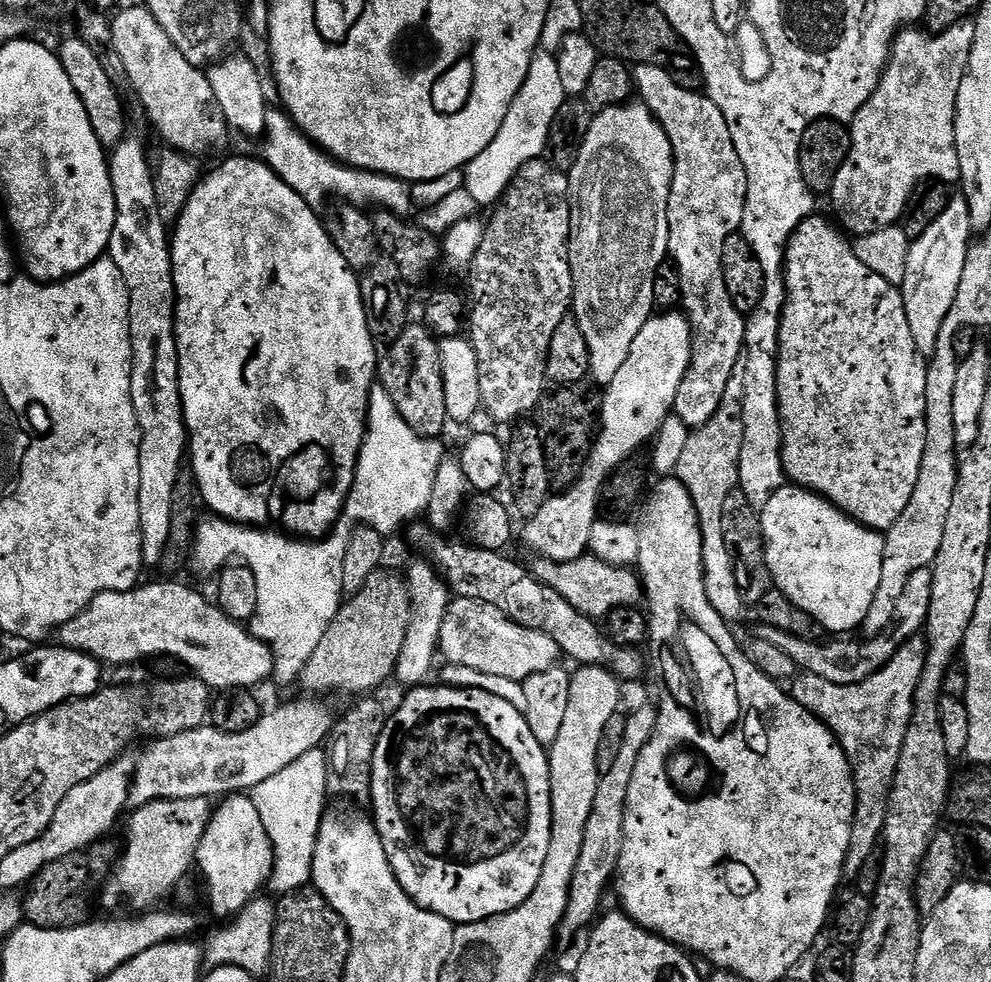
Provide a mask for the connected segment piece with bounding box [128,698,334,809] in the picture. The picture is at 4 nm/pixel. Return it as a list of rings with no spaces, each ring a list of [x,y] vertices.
[[[304,698],[308,700],[292,700],[289,704],[284,704],[281,708],[276,708],[273,712],[265,711],[261,715],[259,722],[254,726],[250,726],[241,732],[223,732],[211,726],[202,728],[195,728],[194,730],[186,730],[182,734],[174,734],[173,736],[161,735],[157,744],[152,744],[144,752],[144,757],[134,764],[134,775],[132,777],[132,787],[128,790],[128,803],[133,809],[142,807],[143,804],[148,804],[152,800],[181,800],[182,798],[202,798],[207,796],[209,798],[223,798],[233,794],[244,794],[249,790],[256,788],[262,782],[266,782],[266,778],[274,778],[274,774],[278,774],[278,770],[286,770],[286,766],[290,766],[290,762],[298,762],[298,758],[302,758],[302,754],[307,752],[315,752],[321,747],[320,743],[329,739],[330,733],[334,728],[334,719],[328,713],[328,708],[324,704],[319,704],[319,699]]]

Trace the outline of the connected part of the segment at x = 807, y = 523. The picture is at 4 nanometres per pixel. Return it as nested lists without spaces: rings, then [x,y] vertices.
[[[785,486],[772,495],[770,502],[766,502],[766,506],[760,512],[760,529],[764,535],[764,557],[772,575],[772,583],[779,592],[786,594],[786,598],[790,598],[790,602],[794,602],[794,606],[802,606],[802,610],[806,610],[806,614],[810,614],[810,618],[814,618],[823,626],[825,633],[855,633],[852,631],[855,628],[857,631],[863,625],[866,614],[870,614],[870,602],[874,602],[874,594],[878,594],[878,582],[882,582],[884,536],[877,529],[864,527],[863,524],[858,523],[857,520],[840,511],[835,504],[825,500],[824,497],[818,496],[816,493],[808,491],[807,488],[799,486]]]

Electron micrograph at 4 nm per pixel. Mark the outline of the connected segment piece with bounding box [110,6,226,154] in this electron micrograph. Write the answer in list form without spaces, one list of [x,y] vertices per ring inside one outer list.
[[[143,6],[124,8],[110,20],[112,26],[111,51],[122,58],[122,66],[126,66],[126,78],[130,78],[130,86],[138,94],[142,106],[148,115],[148,124],[156,127],[161,138],[165,140],[169,149],[191,153],[191,148],[212,148],[226,133],[224,115],[220,113],[218,102],[212,93],[212,87],[207,75],[201,69],[195,68],[186,58],[182,58],[182,50],[170,42],[166,30],[158,26],[154,14],[150,14]]]

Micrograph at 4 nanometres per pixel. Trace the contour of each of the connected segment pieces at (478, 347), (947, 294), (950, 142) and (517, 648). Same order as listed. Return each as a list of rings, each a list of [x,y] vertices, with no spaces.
[[[544,158],[529,160],[526,166],[522,166],[522,170],[518,170],[516,176],[511,177],[508,186],[509,188],[504,192],[504,201],[497,206],[496,213],[490,218],[487,217],[484,237],[470,265],[470,271],[472,271],[472,296],[470,292],[470,332],[472,328],[472,333],[470,333],[470,339],[478,358],[480,402],[483,411],[485,413],[488,411],[498,423],[511,425],[513,422],[527,417],[524,416],[527,412],[528,415],[535,413],[536,406],[540,403],[540,397],[545,395],[546,377],[544,371],[550,350],[550,338],[554,338],[554,330],[558,330],[558,326],[569,315],[572,306],[572,271],[568,261],[568,241],[572,239],[574,227],[574,204],[568,191],[567,175],[552,167]]]
[[[956,194],[940,213],[924,227],[924,232],[912,240],[910,258],[906,262],[906,278],[902,285],[906,322],[910,322],[910,334],[914,334],[914,346],[920,355],[928,358],[935,350],[938,330],[954,298],[958,294],[958,282],[962,282],[962,270],[966,270],[966,258],[970,247],[968,235],[974,229],[970,222],[970,210],[963,195]]]
[[[965,18],[959,23],[951,24],[943,32],[929,34],[927,31],[924,33],[904,30],[893,39],[888,61],[879,82],[876,83],[876,89],[872,91],[872,97],[850,121],[852,145],[830,189],[832,208],[837,216],[835,219],[845,233],[857,237],[870,234],[879,228],[893,227],[903,217],[908,201],[912,199],[921,182],[955,185],[959,181],[954,114],[958,102],[958,86],[964,73],[968,71],[970,46],[975,29],[975,23]]]
[[[457,598],[446,610],[438,652],[449,664],[468,666],[494,678],[521,682],[542,670],[557,667],[559,660],[556,659],[562,656],[559,646],[548,634],[515,624],[494,606]]]

